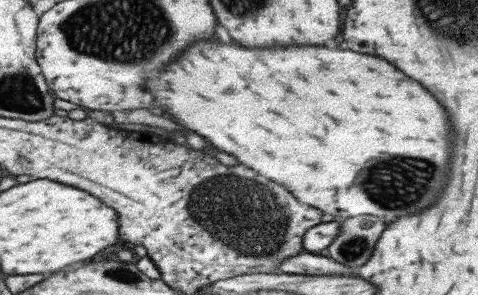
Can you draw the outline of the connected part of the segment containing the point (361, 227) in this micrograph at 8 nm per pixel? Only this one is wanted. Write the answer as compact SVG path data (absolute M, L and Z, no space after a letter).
M359 215L347 221L341 219L341 223L343 233L328 247L327 253L335 261L357 270L371 259L375 245L385 231L385 221L381 217Z

